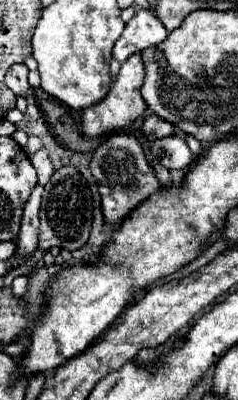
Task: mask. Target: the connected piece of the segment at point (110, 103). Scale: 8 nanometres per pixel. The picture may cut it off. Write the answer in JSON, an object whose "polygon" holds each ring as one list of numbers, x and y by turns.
{"polygon":[[141,54,129,56,123,62,123,66,121,66,121,70,119,70,119,74,117,74,117,78,115,78,107,98,103,98,101,102,97,102,97,104,93,104,93,106,83,110,83,134,91,136,91,138,95,138,95,136,109,136,109,134,113,134,117,130,127,128,133,120,143,116,145,110,147,110,147,104,141,98,143,78,145,78,145,68,143,68]]}

